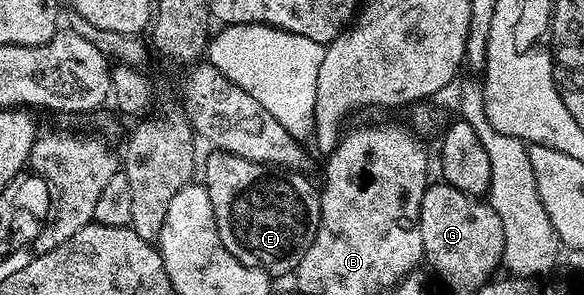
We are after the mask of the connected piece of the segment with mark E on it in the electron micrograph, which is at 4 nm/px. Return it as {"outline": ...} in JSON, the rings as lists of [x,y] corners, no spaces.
{"outline":[[[214,149],[210,153],[203,158],[203,185],[207,196],[211,196],[223,248],[227,248],[235,260],[264,270],[270,276],[292,275],[319,228],[321,195],[318,187],[312,186],[301,174],[287,174],[291,172],[223,150]]]}

